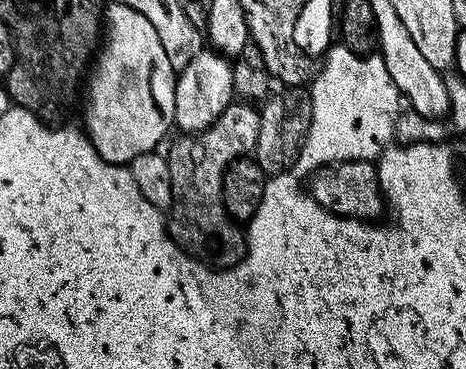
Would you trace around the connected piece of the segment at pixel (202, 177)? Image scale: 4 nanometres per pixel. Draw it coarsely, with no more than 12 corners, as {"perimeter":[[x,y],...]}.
{"perimeter":[[233,101],[166,150],[168,234],[209,268],[235,266],[246,234],[222,176],[255,151],[260,112]]}

